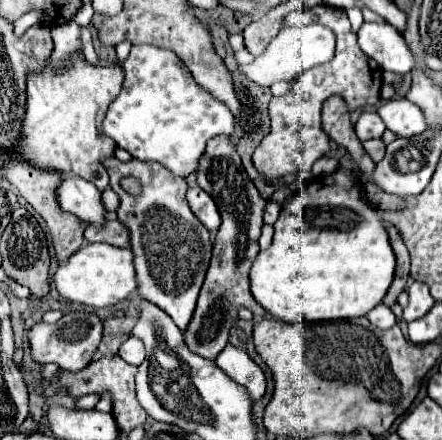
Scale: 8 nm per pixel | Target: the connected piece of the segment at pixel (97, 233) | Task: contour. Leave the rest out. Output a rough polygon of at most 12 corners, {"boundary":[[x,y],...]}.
{"boundary":[[123,224],[87,228],[87,242],[109,242],[129,246],[129,232]]}

